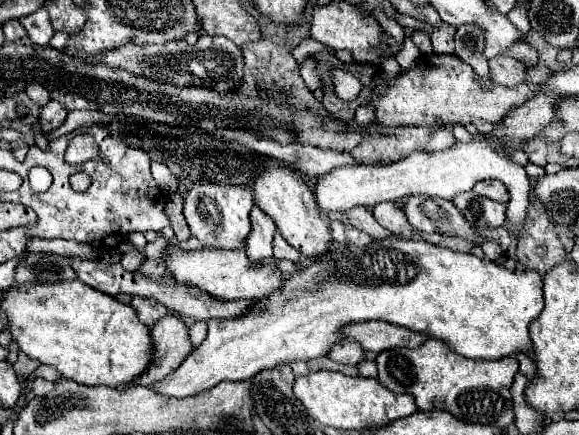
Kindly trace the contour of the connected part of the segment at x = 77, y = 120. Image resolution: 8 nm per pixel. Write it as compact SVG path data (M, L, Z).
M68 112L64 124L60 128L56 128L54 132L48 132L46 140L52 142L54 138L64 136L64 134L68 134L68 132L80 128L80 126L94 126L94 124L98 124L102 120L106 120L106 114L100 114L100 112L94 112L94 114L90 114L90 112Z

